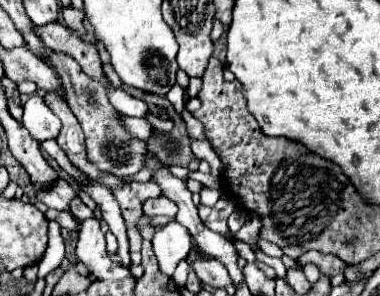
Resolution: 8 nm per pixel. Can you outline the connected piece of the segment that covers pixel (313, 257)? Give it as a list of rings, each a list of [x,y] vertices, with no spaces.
[[[311,250],[303,254],[299,259],[297,259],[297,263],[300,266],[304,266],[307,263],[313,263],[319,267],[321,273],[329,276],[343,273],[347,266],[336,255],[323,254],[316,250]]]

